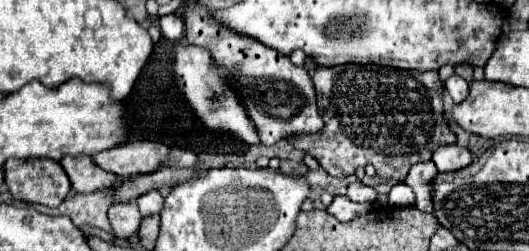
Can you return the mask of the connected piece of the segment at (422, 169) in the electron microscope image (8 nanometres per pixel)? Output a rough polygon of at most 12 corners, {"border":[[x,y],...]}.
{"border":[[431,161],[413,165],[405,179],[417,195],[415,207],[433,213],[429,179],[437,175]]}

